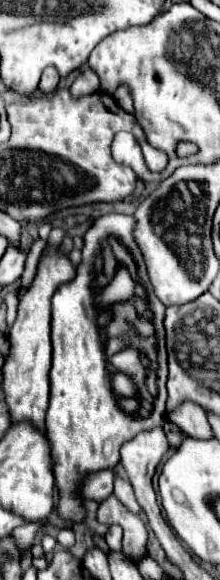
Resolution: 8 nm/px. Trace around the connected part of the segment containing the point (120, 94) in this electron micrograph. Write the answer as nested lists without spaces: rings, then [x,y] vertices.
[[[119,87],[115,91],[115,99],[121,103],[121,107],[125,107],[127,111],[133,111],[133,99],[131,99],[131,93],[127,87]]]

